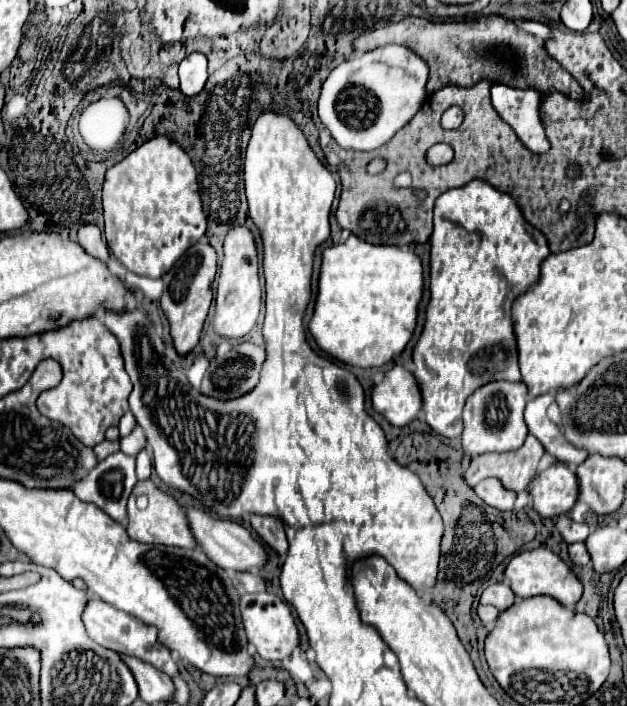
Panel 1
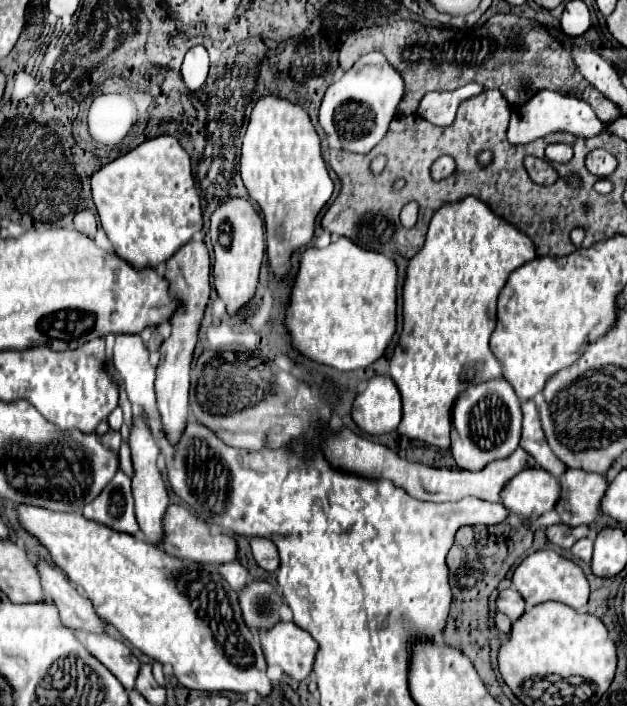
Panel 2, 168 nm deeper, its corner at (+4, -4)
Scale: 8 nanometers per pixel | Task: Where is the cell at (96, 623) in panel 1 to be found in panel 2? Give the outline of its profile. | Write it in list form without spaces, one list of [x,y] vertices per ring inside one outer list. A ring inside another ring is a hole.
[[[35,559],[45,595],[55,603],[65,627],[83,633],[105,633],[105,623],[97,617],[91,601],[77,593],[67,575],[51,561]]]

